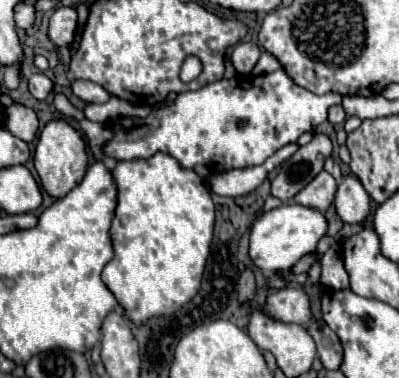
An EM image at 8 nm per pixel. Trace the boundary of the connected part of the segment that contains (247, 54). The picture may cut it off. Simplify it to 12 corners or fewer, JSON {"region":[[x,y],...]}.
{"region":[[252,41],[236,45],[230,59],[238,73],[250,73],[260,57]]}

